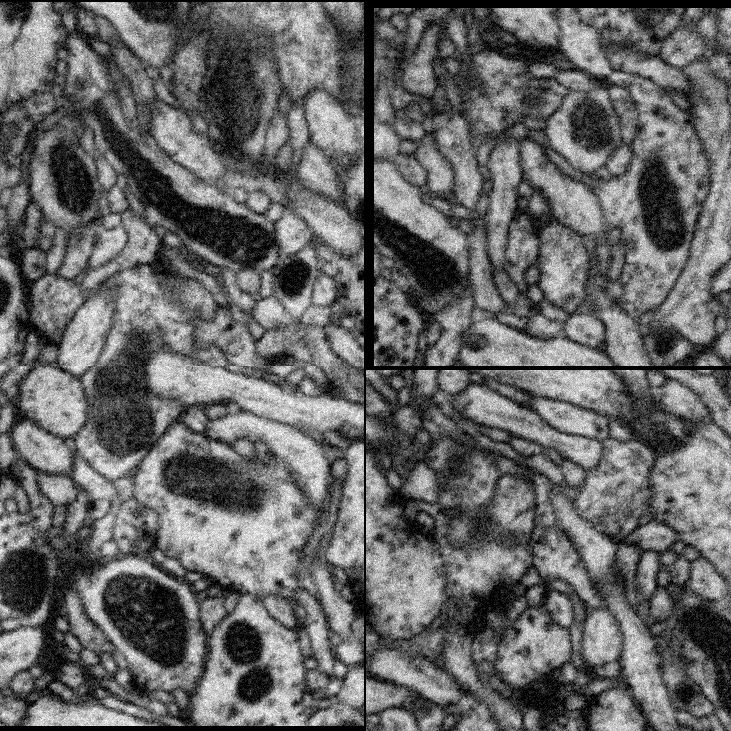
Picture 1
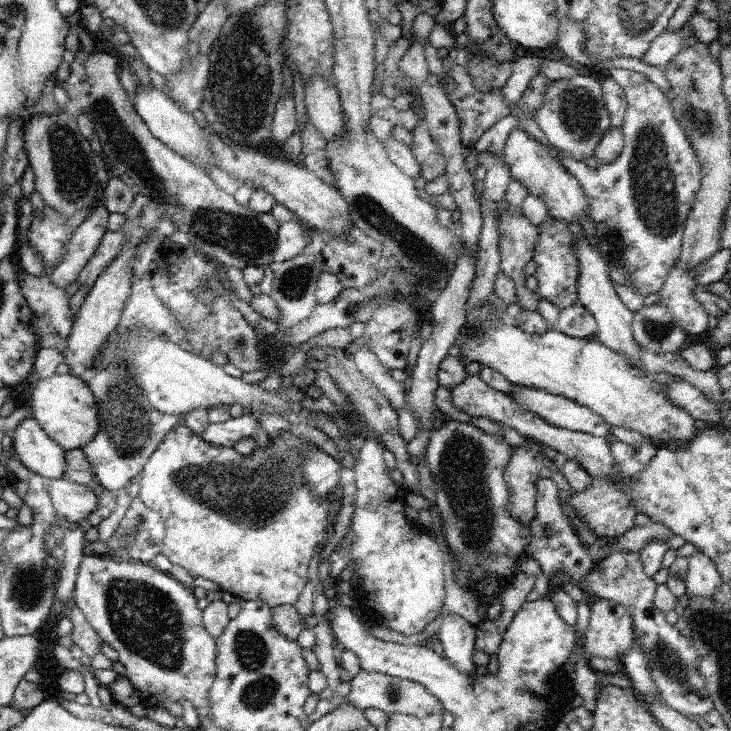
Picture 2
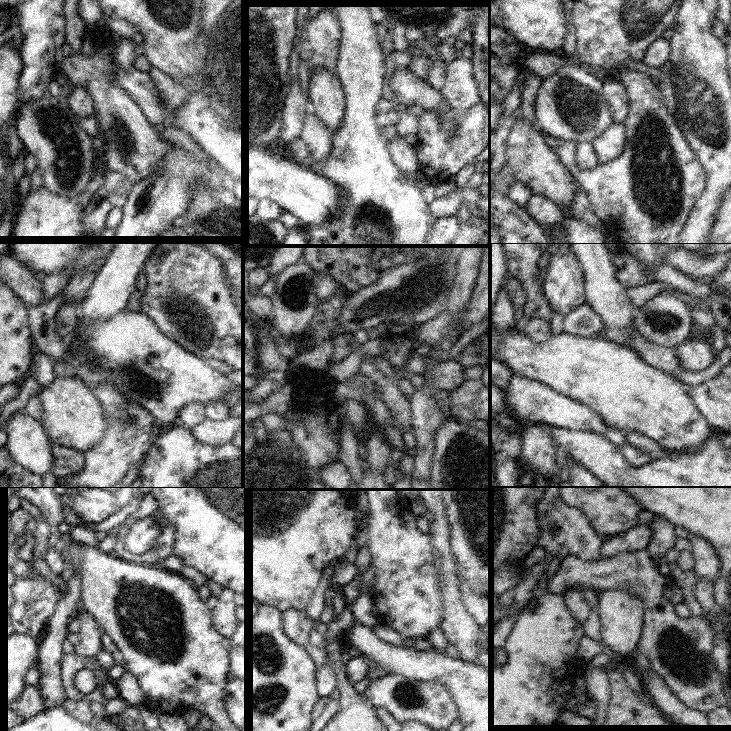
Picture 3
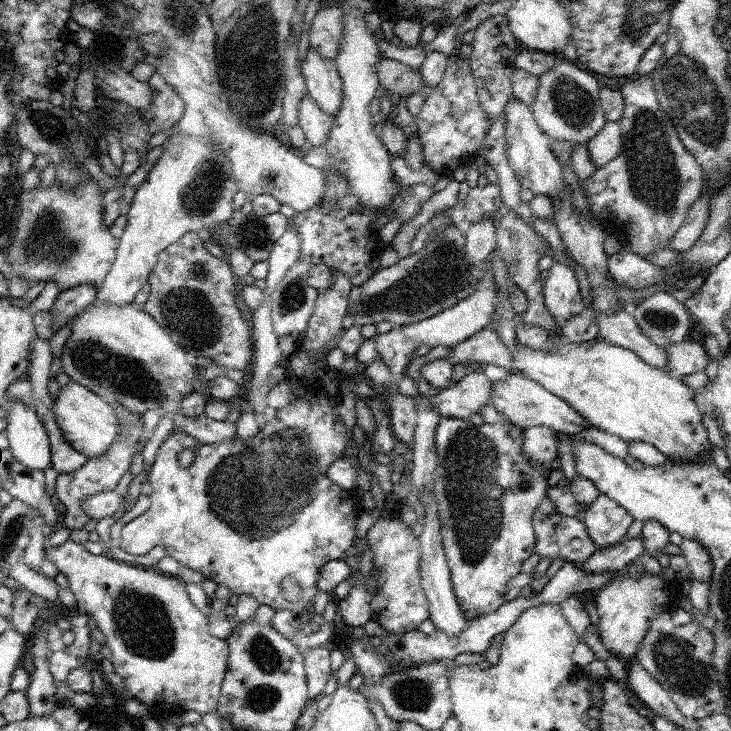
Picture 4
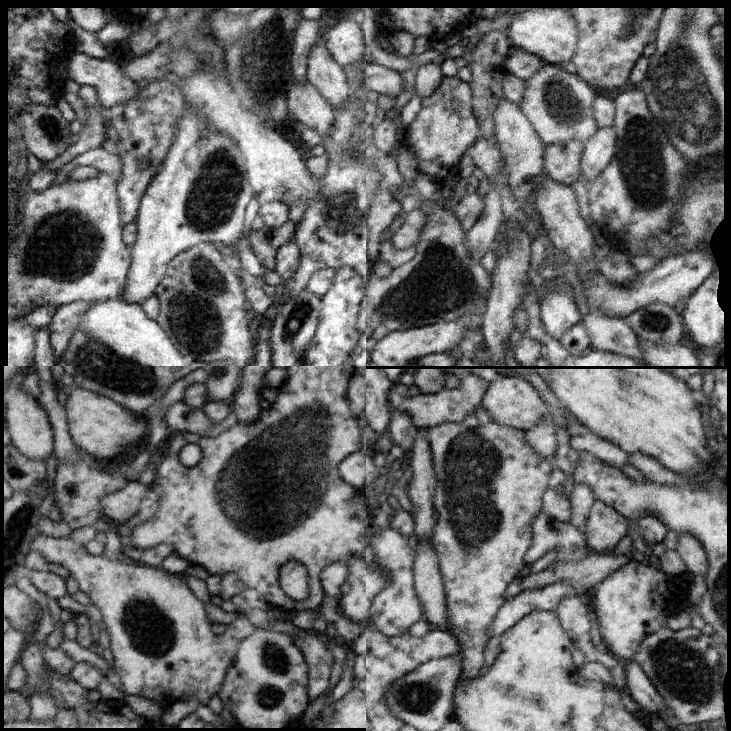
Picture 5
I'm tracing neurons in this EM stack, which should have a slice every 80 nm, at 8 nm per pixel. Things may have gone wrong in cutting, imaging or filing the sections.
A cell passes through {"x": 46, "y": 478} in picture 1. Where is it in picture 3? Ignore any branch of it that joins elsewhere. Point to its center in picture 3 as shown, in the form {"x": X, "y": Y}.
{"x": 92, "y": 506}

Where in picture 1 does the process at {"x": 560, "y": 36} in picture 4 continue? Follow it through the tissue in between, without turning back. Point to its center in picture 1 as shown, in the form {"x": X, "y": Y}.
{"x": 531, "y": 15}

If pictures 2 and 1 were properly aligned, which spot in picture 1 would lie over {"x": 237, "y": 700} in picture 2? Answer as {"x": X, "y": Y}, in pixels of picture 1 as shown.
{"x": 235, "y": 695}

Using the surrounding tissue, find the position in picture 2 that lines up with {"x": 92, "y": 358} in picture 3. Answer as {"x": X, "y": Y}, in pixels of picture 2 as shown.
{"x": 95, "y": 359}

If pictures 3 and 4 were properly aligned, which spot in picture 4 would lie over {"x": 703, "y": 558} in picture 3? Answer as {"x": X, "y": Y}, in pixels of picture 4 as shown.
{"x": 697, "y": 565}

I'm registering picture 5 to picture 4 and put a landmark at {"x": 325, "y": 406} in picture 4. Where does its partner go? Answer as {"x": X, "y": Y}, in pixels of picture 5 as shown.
{"x": 328, "y": 403}

